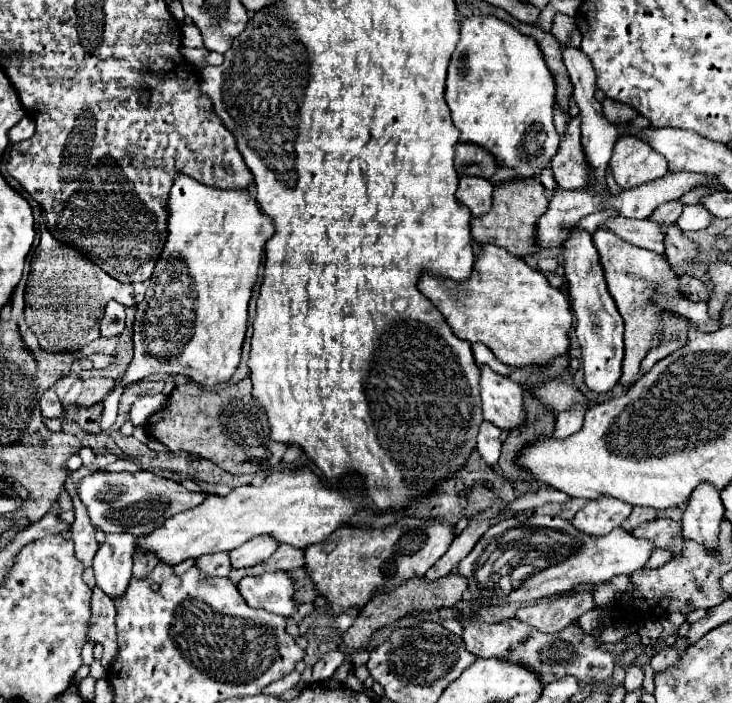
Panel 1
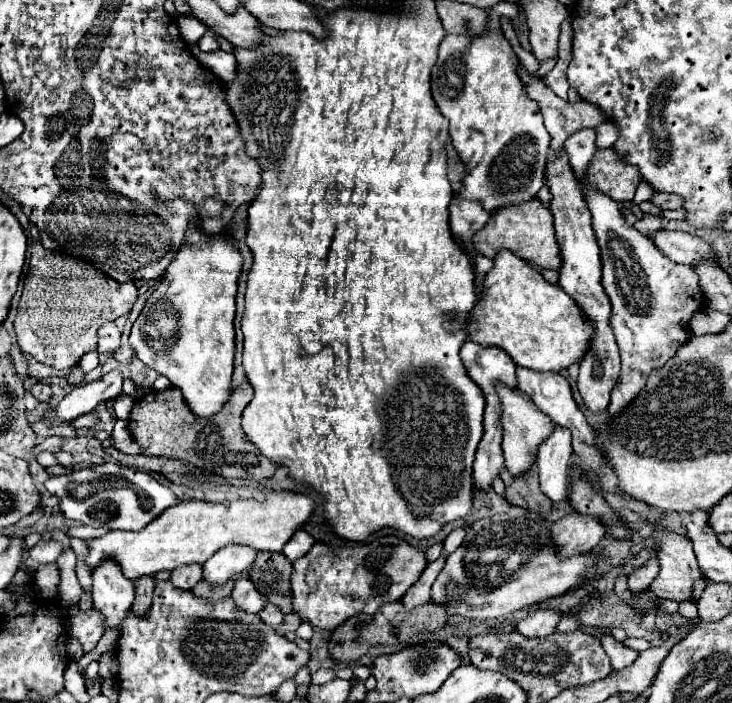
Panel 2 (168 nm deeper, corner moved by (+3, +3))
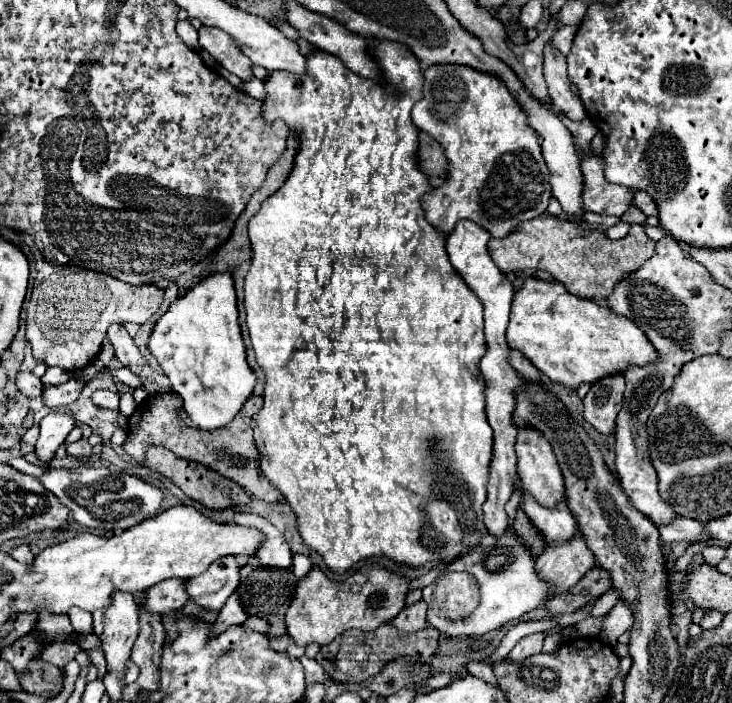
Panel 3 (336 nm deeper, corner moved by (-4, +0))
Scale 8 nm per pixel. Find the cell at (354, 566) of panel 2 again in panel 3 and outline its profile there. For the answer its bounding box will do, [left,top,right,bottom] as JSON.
[285,563,409,647]

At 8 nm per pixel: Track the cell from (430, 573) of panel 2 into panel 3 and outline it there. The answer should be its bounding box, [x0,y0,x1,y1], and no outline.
[391,601,427,633]

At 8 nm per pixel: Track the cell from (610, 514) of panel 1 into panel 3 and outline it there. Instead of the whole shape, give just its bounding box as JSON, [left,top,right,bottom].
[535,535,595,597]

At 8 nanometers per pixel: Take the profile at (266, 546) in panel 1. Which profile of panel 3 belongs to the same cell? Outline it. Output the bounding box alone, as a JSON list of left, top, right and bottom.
[185,557,239,611]

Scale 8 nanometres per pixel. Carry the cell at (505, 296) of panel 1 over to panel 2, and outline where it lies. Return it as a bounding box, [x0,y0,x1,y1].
[462,250,592,372]

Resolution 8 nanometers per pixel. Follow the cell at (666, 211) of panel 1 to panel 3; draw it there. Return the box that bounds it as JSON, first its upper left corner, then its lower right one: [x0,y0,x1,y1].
[487,215,655,299]

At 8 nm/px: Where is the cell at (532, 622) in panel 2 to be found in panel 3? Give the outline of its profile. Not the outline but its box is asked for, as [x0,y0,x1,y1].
[507,633,545,663]

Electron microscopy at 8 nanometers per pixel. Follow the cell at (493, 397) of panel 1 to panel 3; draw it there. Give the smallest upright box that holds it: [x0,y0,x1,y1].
[515,429,565,507]

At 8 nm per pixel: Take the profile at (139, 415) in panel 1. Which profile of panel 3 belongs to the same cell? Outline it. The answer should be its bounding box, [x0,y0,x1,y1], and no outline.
[91,389,119,409]

